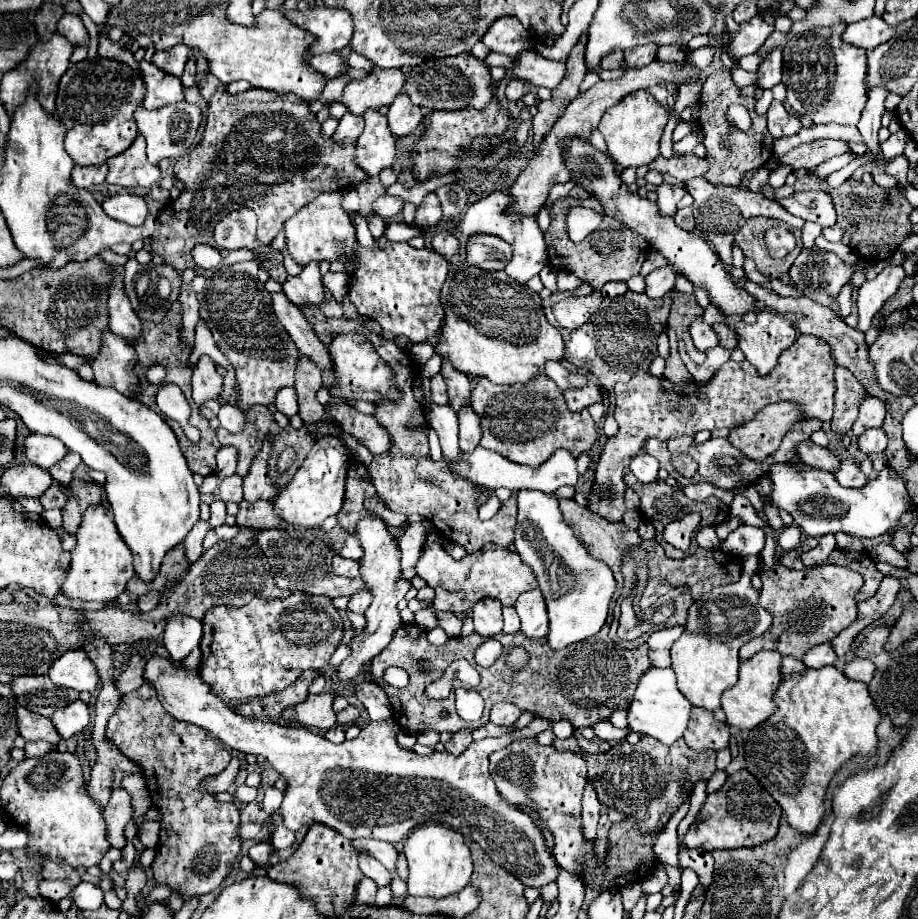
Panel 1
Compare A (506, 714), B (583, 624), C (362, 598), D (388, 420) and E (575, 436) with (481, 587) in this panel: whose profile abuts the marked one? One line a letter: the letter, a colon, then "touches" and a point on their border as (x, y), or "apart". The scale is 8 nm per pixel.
A: apart
B: touches (530, 567)
C: apart
D: touches (486, 544)
E: apart

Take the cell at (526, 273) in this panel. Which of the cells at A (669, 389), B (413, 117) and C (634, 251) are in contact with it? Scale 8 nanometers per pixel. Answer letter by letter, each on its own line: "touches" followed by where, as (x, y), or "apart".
A: apart
B: apart
C: touches (546, 249)

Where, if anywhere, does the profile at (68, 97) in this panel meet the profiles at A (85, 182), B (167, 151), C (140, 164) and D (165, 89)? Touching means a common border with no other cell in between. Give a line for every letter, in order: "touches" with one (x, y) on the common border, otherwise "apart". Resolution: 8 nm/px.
A: touches (87, 165)
B: touches (135, 120)
C: touches (124, 150)
D: touches (145, 85)

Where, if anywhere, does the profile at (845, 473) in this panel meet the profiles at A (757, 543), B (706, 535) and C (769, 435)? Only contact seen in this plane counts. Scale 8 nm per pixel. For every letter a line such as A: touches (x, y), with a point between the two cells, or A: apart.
A: apart
B: apart
C: apart

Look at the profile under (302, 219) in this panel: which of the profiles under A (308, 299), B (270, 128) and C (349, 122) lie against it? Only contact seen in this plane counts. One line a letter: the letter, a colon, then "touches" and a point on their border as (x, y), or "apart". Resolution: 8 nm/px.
A: touches (311, 262)
B: touches (308, 203)
C: apart

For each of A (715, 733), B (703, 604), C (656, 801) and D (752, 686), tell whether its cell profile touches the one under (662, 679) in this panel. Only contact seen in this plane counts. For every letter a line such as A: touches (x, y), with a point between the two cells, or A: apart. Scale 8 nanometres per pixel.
A: touches (688, 722)
B: touches (678, 688)
C: touches (659, 741)
D: apart

